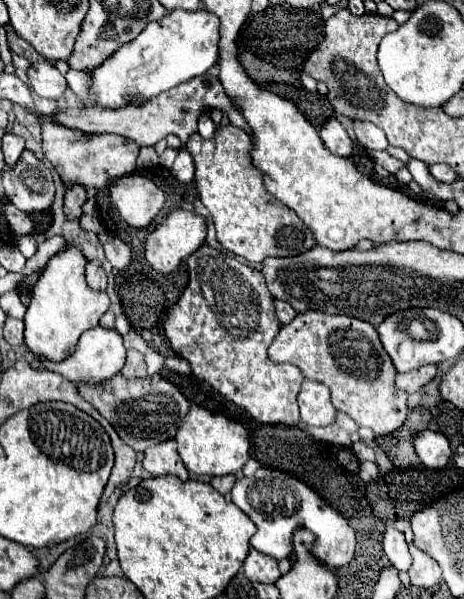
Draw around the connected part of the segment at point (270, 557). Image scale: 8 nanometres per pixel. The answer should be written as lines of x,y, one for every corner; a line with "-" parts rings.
260,467
252,477
236,481
232,489
232,503
236,503
258,527
256,535
250,539
254,549
250,549
244,561
244,575
252,581
276,583
276,579
282,575
276,559
292,557
292,535
296,529
308,529
316,535
312,557
330,569
340,569
354,557
356,531
348,525
348,521
336,509
328,507
310,487
282,471

